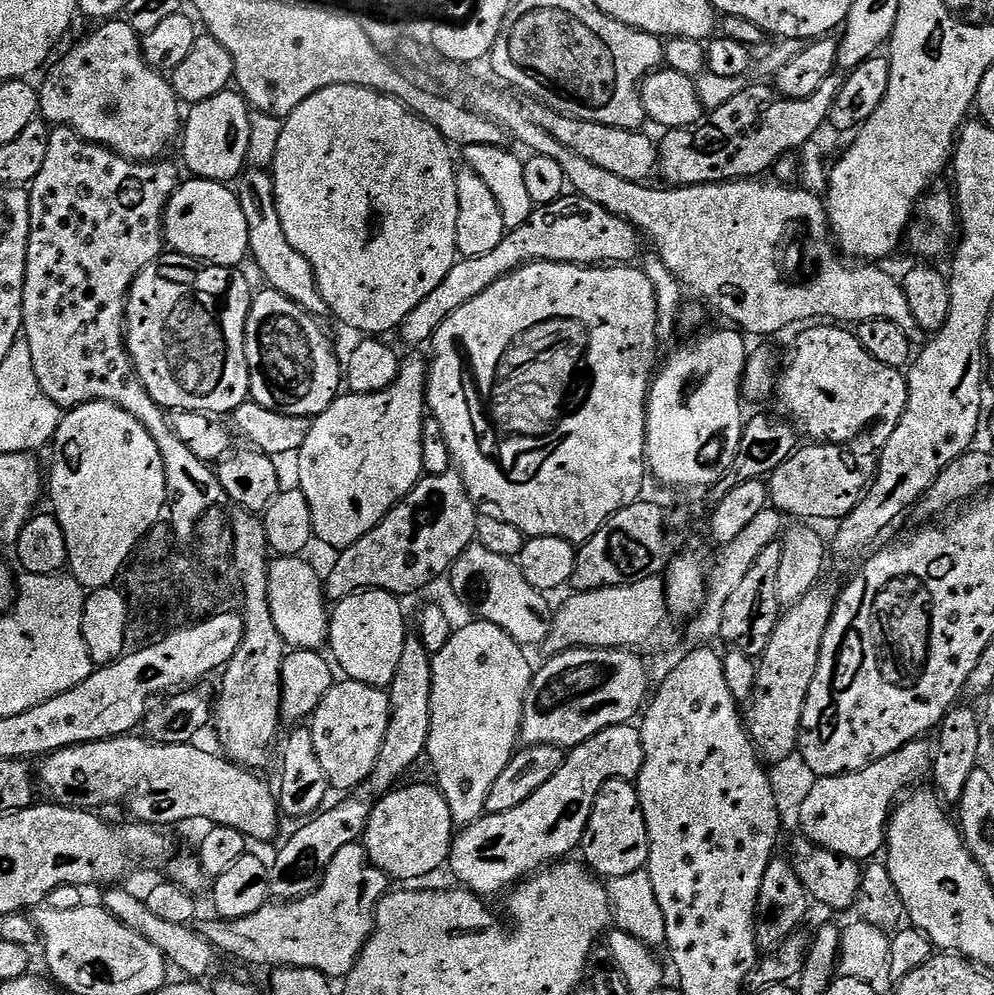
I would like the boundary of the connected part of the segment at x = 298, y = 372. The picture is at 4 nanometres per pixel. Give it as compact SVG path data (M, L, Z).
M265 287L252 297L246 322L246 362L250 370L250 399L266 410L315 418L320 416L342 392L342 360L336 357L326 333L320 329L321 321L302 306L290 302L273 288Z

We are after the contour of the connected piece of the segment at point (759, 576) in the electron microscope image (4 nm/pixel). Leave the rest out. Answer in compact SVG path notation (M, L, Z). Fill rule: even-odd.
M779 542L766 546L758 554L754 566L746 578L730 594L726 610L722 610L722 626L719 639L725 640L737 652L744 652L753 658L759 657L770 642L782 615L782 605L778 598L778 565L782 562L782 546Z

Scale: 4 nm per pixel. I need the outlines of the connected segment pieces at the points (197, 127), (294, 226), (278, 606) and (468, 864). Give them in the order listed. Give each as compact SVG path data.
M236 90L222 91L214 98L206 98L206 102L191 105L182 124L183 167L201 180L235 181L248 164L251 121L250 105Z
M335 84L310 94L310 98L302 101L287 116L283 126L282 138L278 138L278 150L270 165L270 175L274 182L278 218L282 218L282 230L286 230L286 242L290 242L290 246L294 246L294 250L298 250L298 254L302 254L302 258L310 262L316 275L318 290L333 317L336 315L346 327L353 328L356 332L364 332L360 334L395 333L406 318L406 314L410 314L410 310L414 310L414 306L418 306L418 302L422 302L426 294L431 294L442 283L442 278L450 274L458 259L456 250L458 164L452 161L453 149L448 141L442 138L442 134L434 130L434 126L430 126L422 117L408 111L403 104L374 90L345 84Z
M276 556L269 563L269 606L274 624L277 626L278 633L283 638L285 645L292 650L315 652L323 649L328 644L330 608L326 603L326 584L322 579L321 573L319 576L316 573L315 566L307 564L306 561L307 559L299 556Z
M619 724L594 734L594 738L571 749L558 774L546 786L534 790L522 806L514 806L506 814L485 814L473 824L463 825L453 835L447 871L452 871L468 891L489 898L521 878L541 871L549 862L567 857L564 856L567 852L575 853L582 842L586 822L590 822L590 810L594 810L598 790L611 780L635 781L643 761L639 727Z

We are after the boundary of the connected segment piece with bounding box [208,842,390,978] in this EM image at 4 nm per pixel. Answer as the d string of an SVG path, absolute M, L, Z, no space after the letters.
M363 843L342 846L334 862L330 862L316 892L311 892L309 896L303 896L300 900L269 902L262 906L262 910L246 914L246 918L237 920L212 918L212 928L208 928L208 941L218 946L223 955L225 952L226 955L233 956L244 964L257 964L260 968L268 968L267 970L313 968L323 976L343 978L350 974L354 962L371 938L372 929L376 927L376 908L389 888L389 877L368 861L368 852L364 849Z

